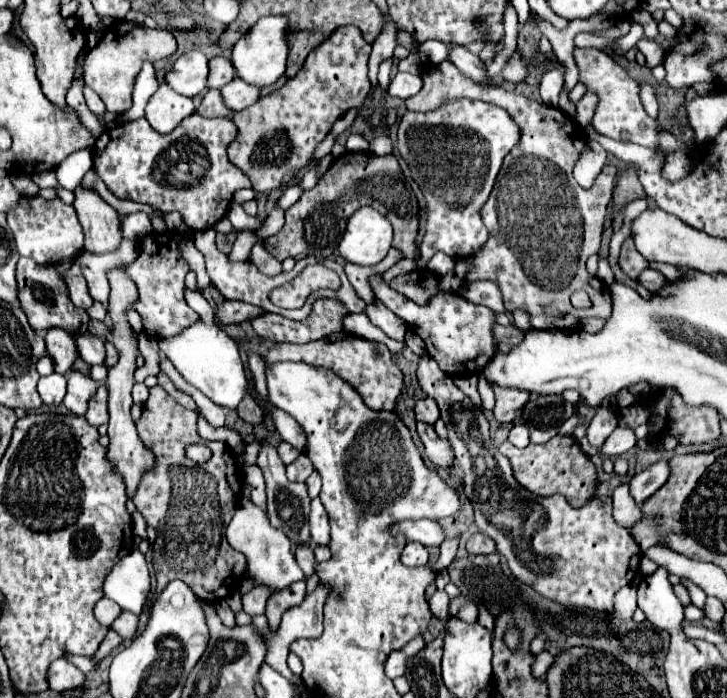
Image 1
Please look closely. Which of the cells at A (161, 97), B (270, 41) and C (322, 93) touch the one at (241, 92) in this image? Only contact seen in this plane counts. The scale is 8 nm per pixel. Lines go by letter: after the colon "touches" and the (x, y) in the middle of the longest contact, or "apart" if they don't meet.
A: apart
B: touches (247, 82)
C: touches (247, 106)

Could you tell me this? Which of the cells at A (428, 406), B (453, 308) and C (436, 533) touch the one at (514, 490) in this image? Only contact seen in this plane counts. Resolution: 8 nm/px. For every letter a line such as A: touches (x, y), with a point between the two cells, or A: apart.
A: touches (436, 403)
B: touches (438, 365)
C: apart

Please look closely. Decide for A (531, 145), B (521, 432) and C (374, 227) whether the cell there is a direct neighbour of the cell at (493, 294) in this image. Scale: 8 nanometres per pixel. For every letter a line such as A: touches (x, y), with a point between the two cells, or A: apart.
A: touches (498, 288)
B: apart
C: apart

